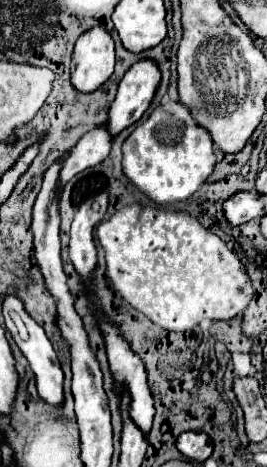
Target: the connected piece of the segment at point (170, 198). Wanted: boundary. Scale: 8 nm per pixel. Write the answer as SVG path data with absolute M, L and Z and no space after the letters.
M165 102L139 124L123 144L123 172L157 204L187 200L213 172L213 140L205 128L199 128L185 104Z

